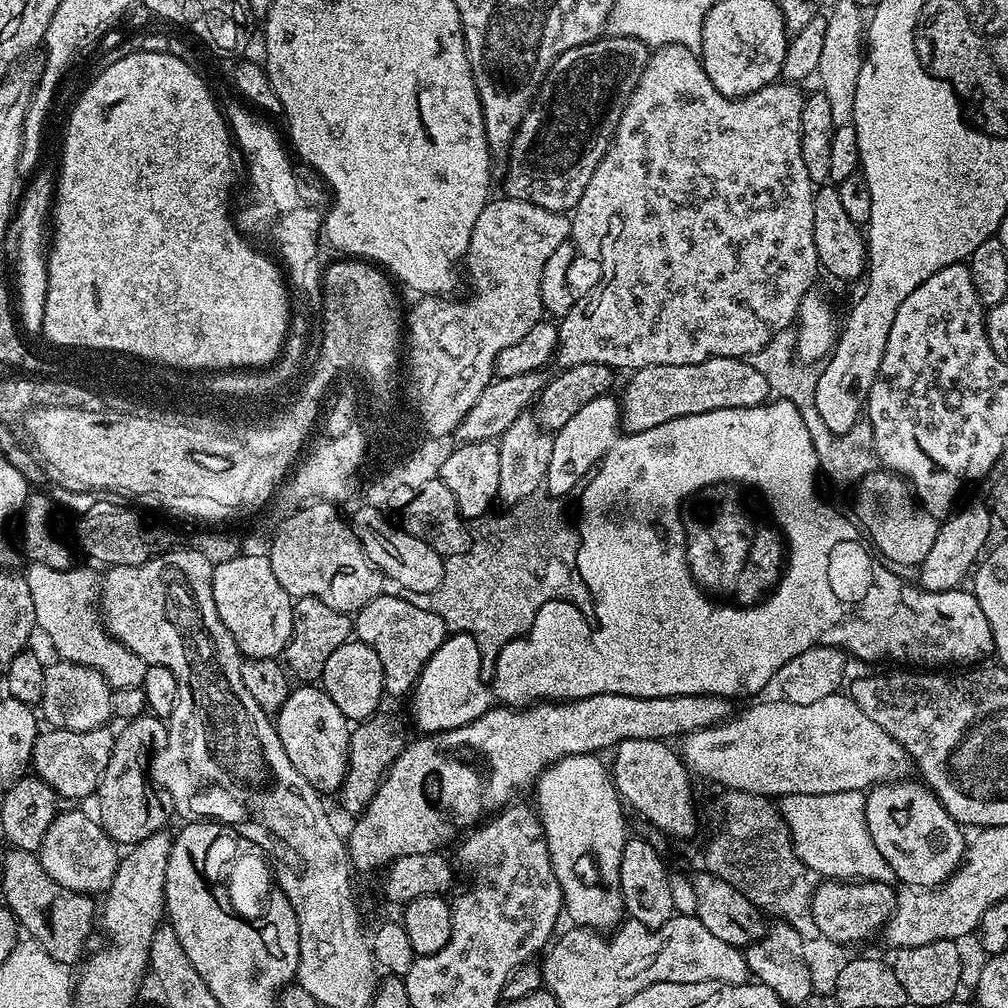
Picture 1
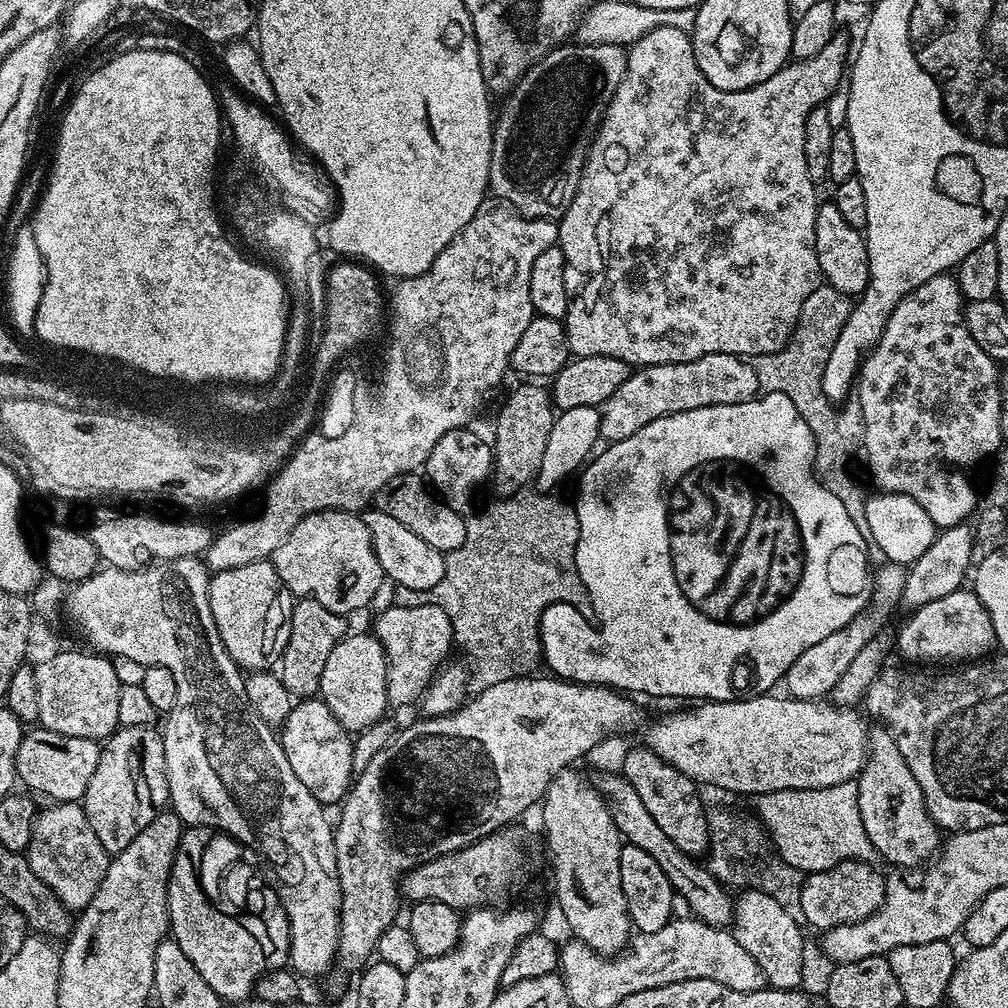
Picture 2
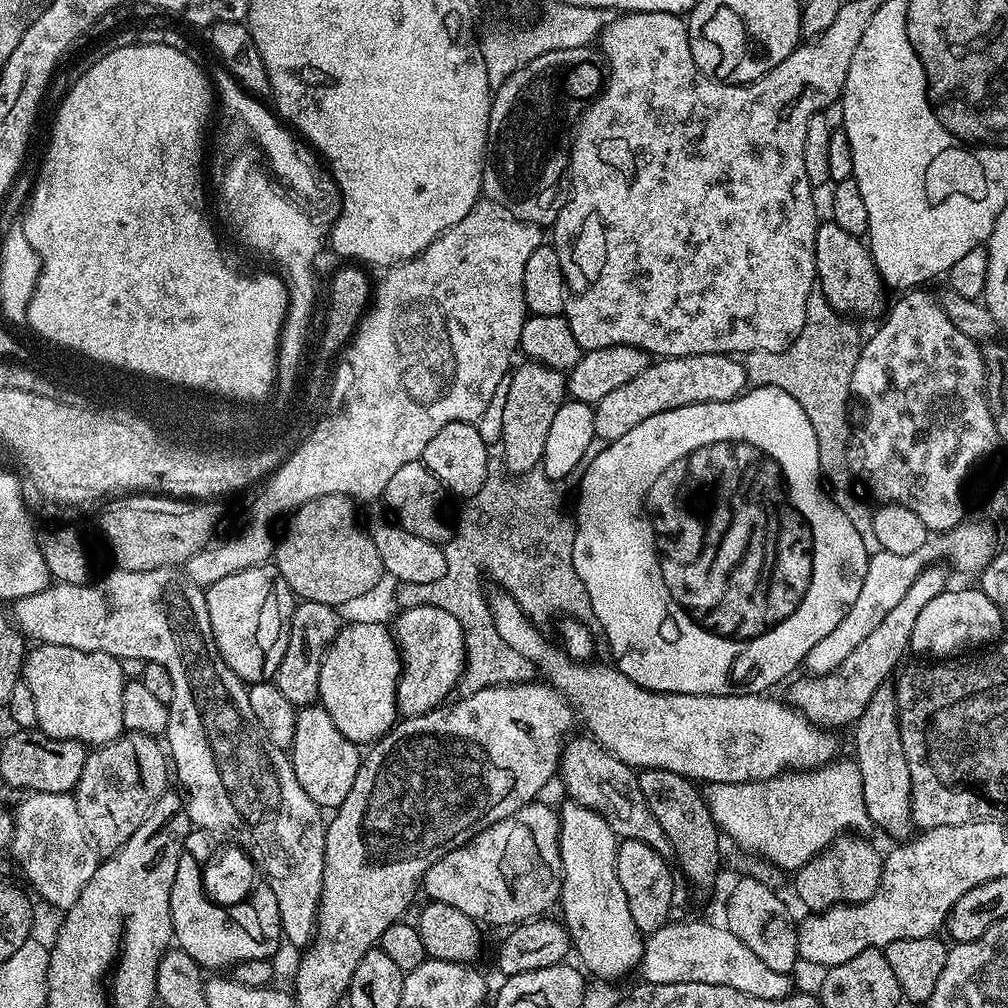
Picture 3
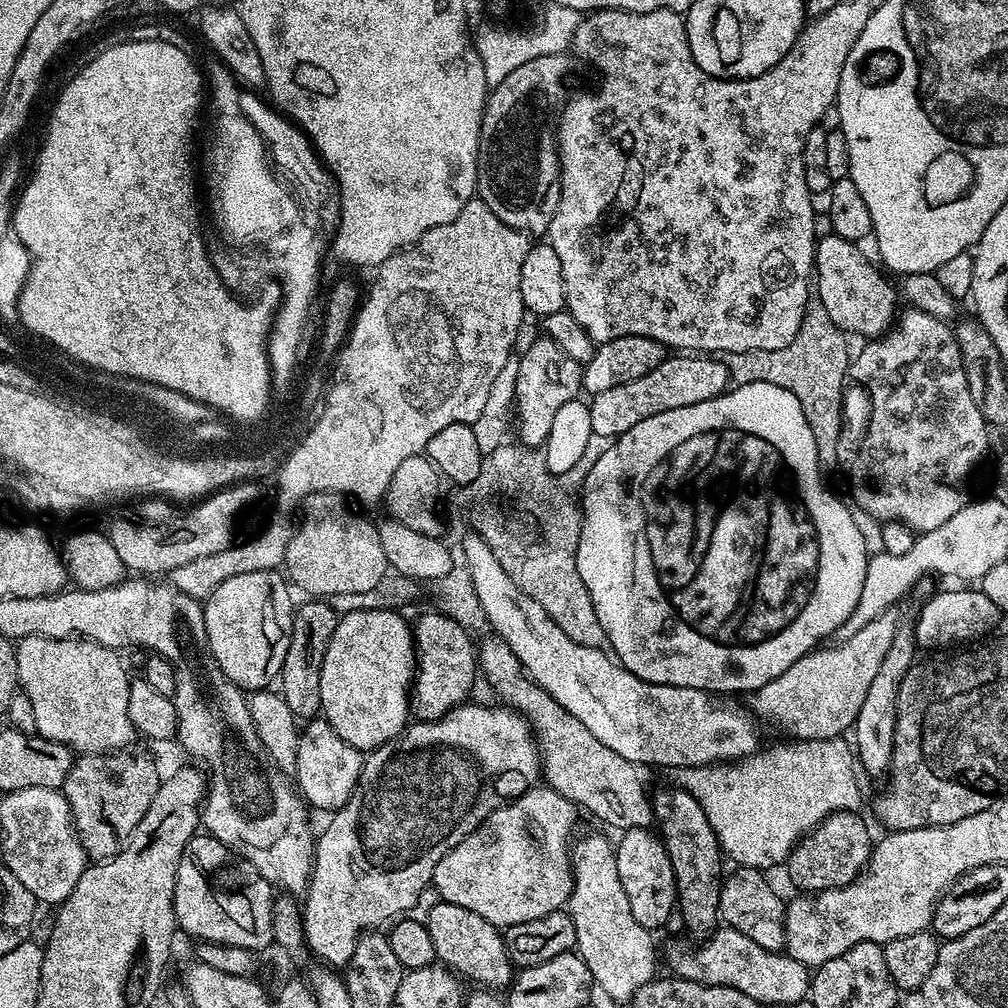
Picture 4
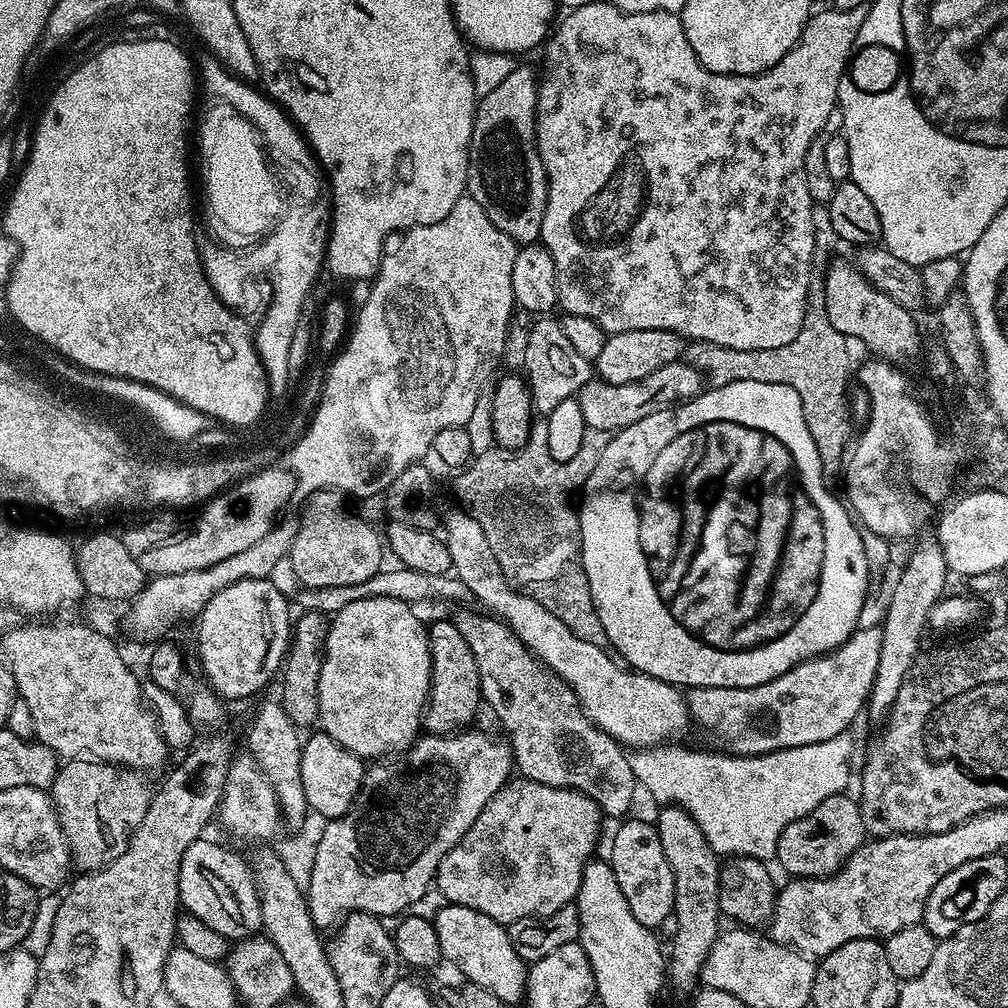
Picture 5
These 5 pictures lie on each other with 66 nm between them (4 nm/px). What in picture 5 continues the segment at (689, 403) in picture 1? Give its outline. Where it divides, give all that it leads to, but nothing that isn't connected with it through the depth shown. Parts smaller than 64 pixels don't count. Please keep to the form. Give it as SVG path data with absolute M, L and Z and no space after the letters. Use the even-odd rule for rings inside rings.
M683 359L661 366L659 370L654 370L654 374L633 384L600 386L600 379L594 378L594 386L590 386L588 383L583 384L578 393L584 427L594 432L615 434L626 426L634 426L634 422L642 422L642 418L646 418L658 410L675 406L685 400L693 400L694 397L700 395L705 384L706 380L702 373Z

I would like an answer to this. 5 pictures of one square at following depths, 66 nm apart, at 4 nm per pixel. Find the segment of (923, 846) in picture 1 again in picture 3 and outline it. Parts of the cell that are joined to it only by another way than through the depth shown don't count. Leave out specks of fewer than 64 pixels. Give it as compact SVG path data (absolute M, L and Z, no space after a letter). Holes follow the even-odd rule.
M885 682L874 690L866 710L856 719L852 740L856 743L854 759L862 774L862 798L866 802L866 814L873 825L896 838L913 835L912 823L912 775L904 754L900 737L900 711L896 708L896 690Z

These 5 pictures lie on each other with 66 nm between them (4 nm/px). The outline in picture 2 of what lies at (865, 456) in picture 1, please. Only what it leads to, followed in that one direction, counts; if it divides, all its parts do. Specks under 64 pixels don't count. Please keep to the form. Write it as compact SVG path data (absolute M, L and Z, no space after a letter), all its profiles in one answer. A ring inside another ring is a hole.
M827 282L817 283L816 288L806 298L800 311L800 322L791 340L784 347L770 354L751 357L750 363L758 374L758 382L764 392L786 394L790 402L800 410L806 426L810 426L810 434L816 443L816 462L814 471L820 484L846 506L854 526L858 526L858 534L871 541L870 525L866 523L864 509L865 493L860 493L856 480L852 477L852 459L861 451L864 439L864 421L859 411L835 412L833 401L826 398L822 390L823 374L826 370L826 358L830 358L830 350L834 350L834 342L838 342L838 334L842 334L842 326L852 313L853 301L838 290L831 288Z

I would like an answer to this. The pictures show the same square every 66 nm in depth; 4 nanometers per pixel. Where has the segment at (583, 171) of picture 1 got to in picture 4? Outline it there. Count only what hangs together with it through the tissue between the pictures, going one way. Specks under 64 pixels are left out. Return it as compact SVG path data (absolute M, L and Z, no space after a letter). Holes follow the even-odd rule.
M562 52L522 62L518 70L506 74L503 82L490 89L484 102L478 138L476 196L506 226L527 232L532 238L547 233L558 210L560 149L554 117L570 99L568 88L576 84L576 63L575 55Z

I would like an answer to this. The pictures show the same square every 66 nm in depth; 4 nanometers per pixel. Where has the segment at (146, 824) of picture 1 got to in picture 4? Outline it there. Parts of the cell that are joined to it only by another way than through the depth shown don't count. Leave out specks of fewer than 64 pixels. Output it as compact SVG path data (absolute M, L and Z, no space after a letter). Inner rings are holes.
M132 750L119 752L97 752L95 754L80 754L72 761L70 774L66 774L66 782L62 789L66 802L72 811L72 822L85 852L93 861L111 860L124 849L133 830L142 822L142 814L150 810L150 802L154 802L154 794L158 794L162 773L156 769L156 764L144 752L132 753Z

